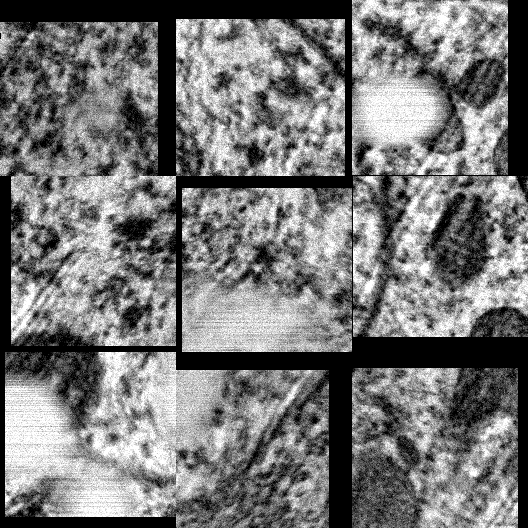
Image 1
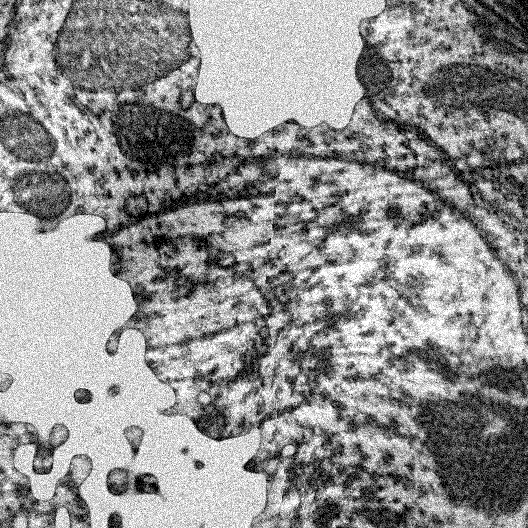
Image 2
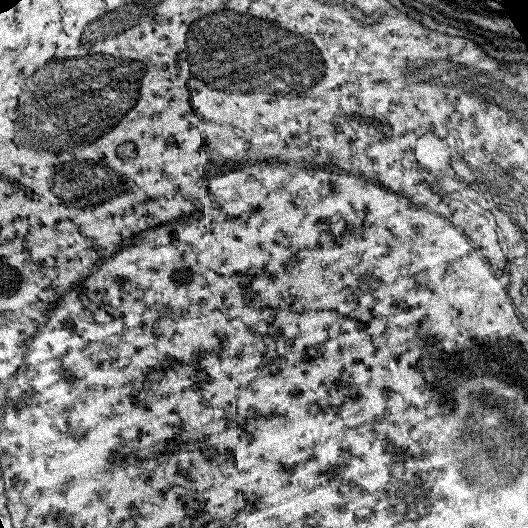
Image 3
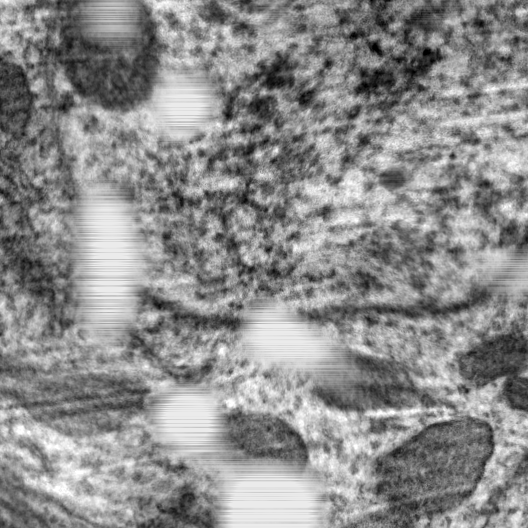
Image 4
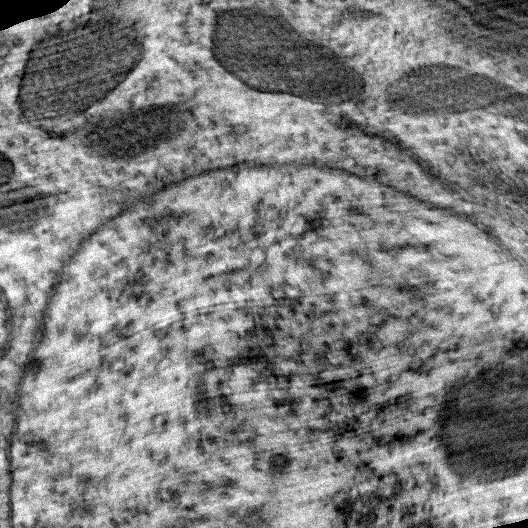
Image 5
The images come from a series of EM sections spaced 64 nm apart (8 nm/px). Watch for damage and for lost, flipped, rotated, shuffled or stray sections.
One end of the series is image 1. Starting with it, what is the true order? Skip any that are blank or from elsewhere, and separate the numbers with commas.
1, 4, 5, 2, 3

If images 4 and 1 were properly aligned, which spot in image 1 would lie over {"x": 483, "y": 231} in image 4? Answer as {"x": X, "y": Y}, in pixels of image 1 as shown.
{"x": 316, "y": 100}

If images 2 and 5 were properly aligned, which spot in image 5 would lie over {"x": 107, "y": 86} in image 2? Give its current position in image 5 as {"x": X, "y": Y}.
{"x": 72, "y": 109}

